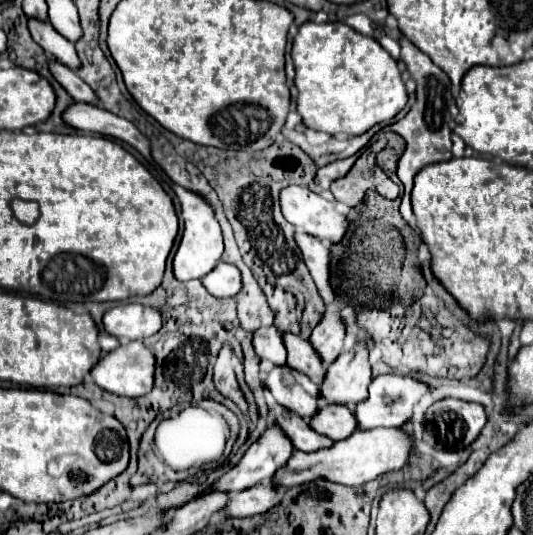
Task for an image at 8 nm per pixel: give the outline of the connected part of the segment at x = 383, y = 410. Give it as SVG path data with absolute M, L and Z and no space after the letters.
M379 375L369 385L369 399L353 407L357 419L357 429L375 429L375 427L401 427L413 415L413 405L429 393L429 387L413 377L401 375Z

